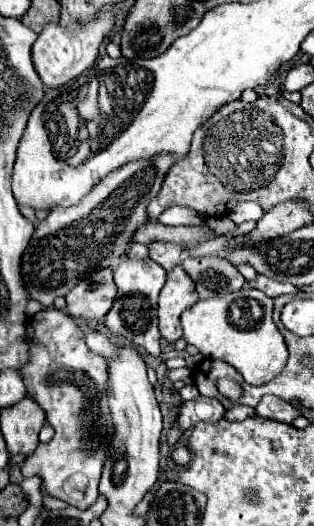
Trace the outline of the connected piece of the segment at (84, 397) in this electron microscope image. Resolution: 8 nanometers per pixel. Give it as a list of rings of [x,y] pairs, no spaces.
[[[54,307],[32,317],[30,341],[30,363],[22,371],[22,379],[28,397],[42,407],[46,421],[56,433],[22,463],[22,475],[42,477],[42,495],[62,499],[76,509],[86,509],[98,499],[98,483],[114,435],[106,399],[108,361],[90,351],[76,321]]]

